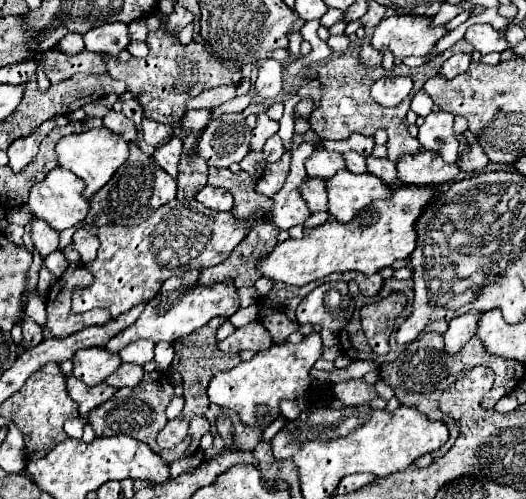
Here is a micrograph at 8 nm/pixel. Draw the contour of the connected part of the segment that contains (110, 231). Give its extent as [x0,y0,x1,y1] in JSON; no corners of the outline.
[72,199,250,317]

